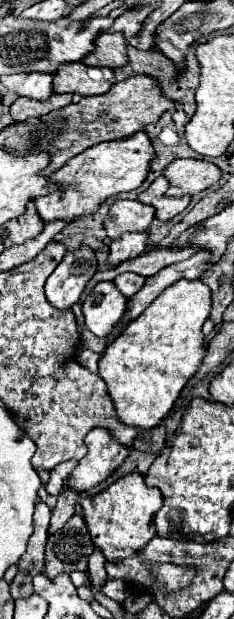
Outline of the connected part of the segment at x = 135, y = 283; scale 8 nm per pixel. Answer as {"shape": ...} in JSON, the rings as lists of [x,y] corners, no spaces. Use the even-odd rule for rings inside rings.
{"shape":[[[123,273],[119,277],[115,277],[113,281],[117,285],[117,289],[125,295],[125,297],[133,297],[145,283],[145,277],[143,275],[137,275],[137,273]]]}

